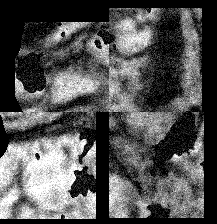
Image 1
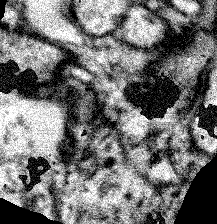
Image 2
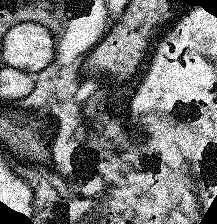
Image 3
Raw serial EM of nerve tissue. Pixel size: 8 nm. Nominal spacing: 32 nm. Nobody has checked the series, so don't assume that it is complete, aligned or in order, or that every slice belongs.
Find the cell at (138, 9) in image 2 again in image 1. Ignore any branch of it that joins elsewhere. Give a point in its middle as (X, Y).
(130, 37)

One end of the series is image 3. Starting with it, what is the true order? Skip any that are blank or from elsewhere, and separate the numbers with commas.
3, 2, 1

